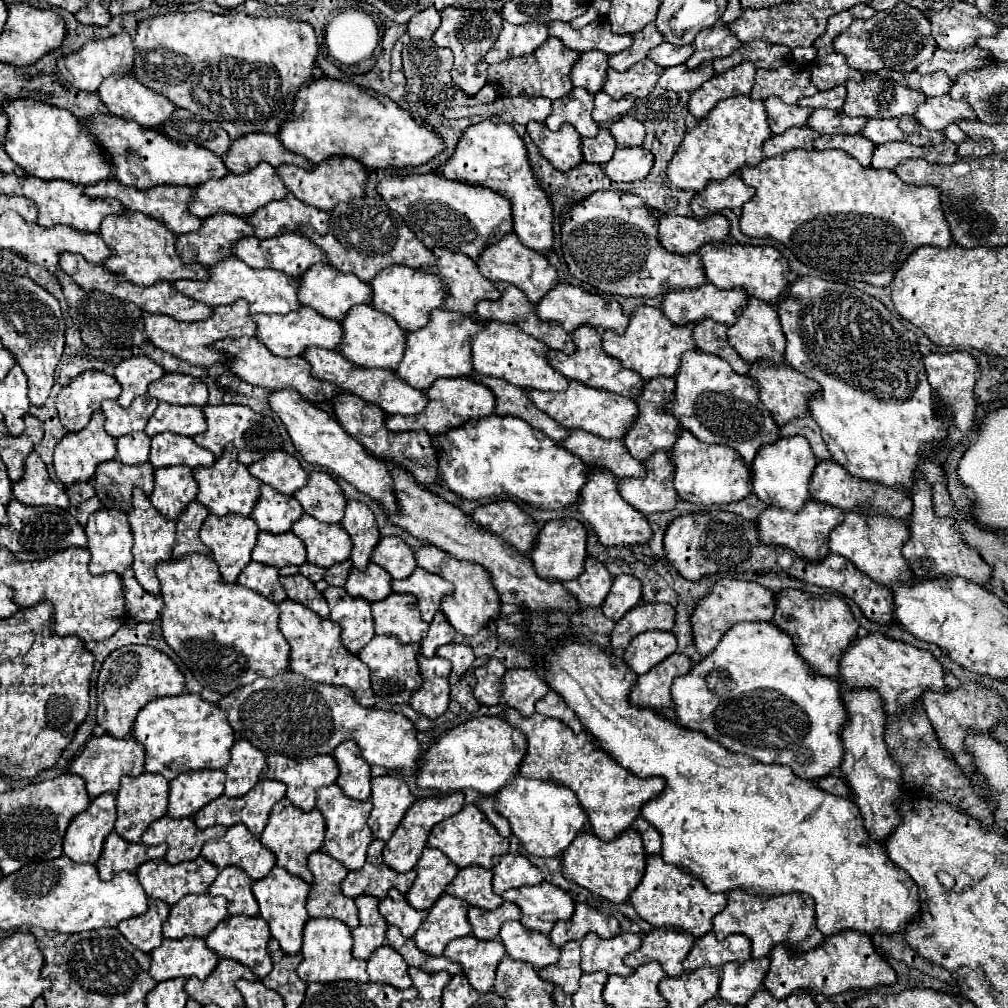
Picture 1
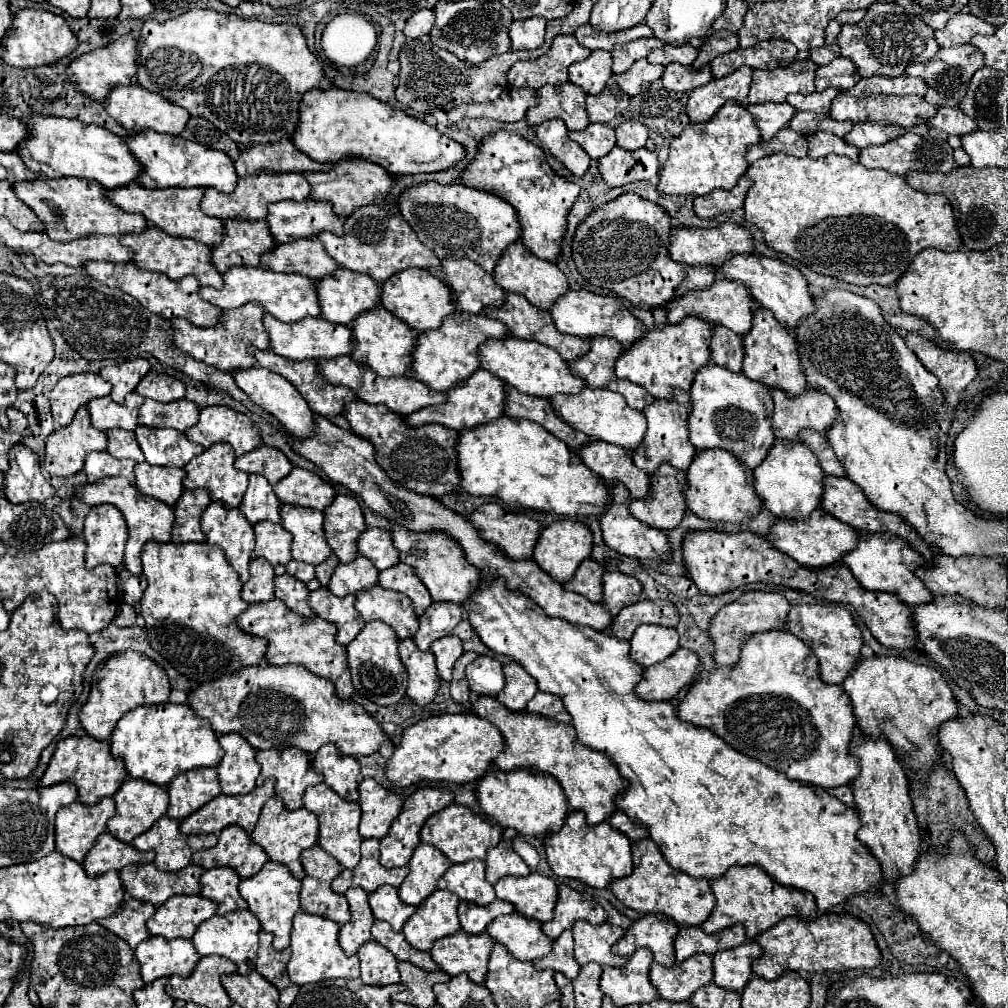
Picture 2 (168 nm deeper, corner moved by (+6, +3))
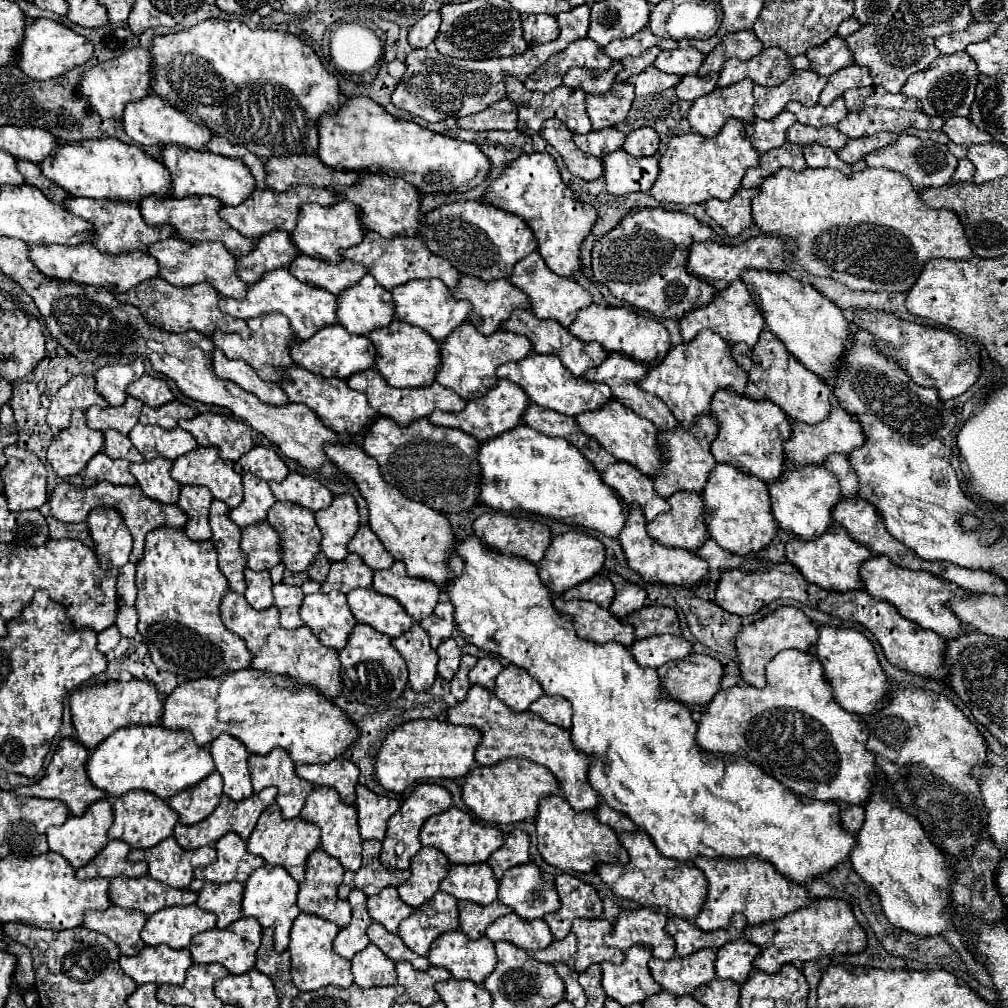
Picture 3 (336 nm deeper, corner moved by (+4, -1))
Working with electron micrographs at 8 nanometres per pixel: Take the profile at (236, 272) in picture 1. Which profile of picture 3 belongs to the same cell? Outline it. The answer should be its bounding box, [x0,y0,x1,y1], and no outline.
[219,269,337,339]

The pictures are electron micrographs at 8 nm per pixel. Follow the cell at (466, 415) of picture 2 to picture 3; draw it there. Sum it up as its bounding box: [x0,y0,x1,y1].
[429,379,529,441]

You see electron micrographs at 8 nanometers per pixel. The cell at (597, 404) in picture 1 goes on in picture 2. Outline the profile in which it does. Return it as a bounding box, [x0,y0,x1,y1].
[551,389,647,451]

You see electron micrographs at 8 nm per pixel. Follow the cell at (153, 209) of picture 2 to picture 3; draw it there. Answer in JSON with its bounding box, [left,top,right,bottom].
[141,197,255,257]

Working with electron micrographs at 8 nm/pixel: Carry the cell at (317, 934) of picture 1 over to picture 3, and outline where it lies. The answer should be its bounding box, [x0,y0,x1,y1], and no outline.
[289,913,353,991]

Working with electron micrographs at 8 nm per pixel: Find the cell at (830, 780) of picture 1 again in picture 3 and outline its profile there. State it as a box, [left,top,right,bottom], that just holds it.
[841,807,863,835]

